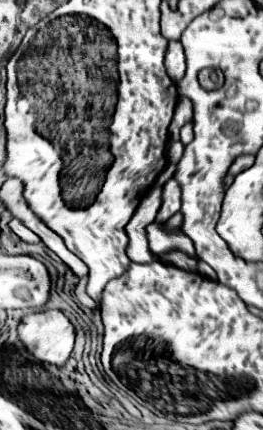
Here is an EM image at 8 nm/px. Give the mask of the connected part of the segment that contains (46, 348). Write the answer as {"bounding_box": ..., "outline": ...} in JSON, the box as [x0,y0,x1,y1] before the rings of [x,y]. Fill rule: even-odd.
{"bounding_box":[19,309,75,367],"outline":[[[49,309],[25,315],[19,323],[19,339],[39,361],[61,367],[73,351],[75,329],[61,311]]]}

